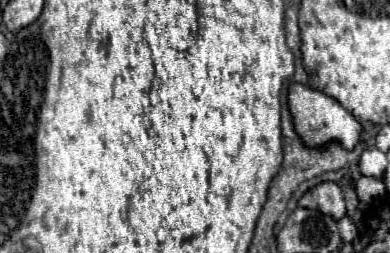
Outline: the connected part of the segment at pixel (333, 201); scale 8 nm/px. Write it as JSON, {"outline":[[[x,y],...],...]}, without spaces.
{"outline":[[[321,183],[309,189],[301,199],[299,207],[307,209],[321,209],[323,215],[333,217],[335,221],[345,217],[345,193],[339,183]]]}

